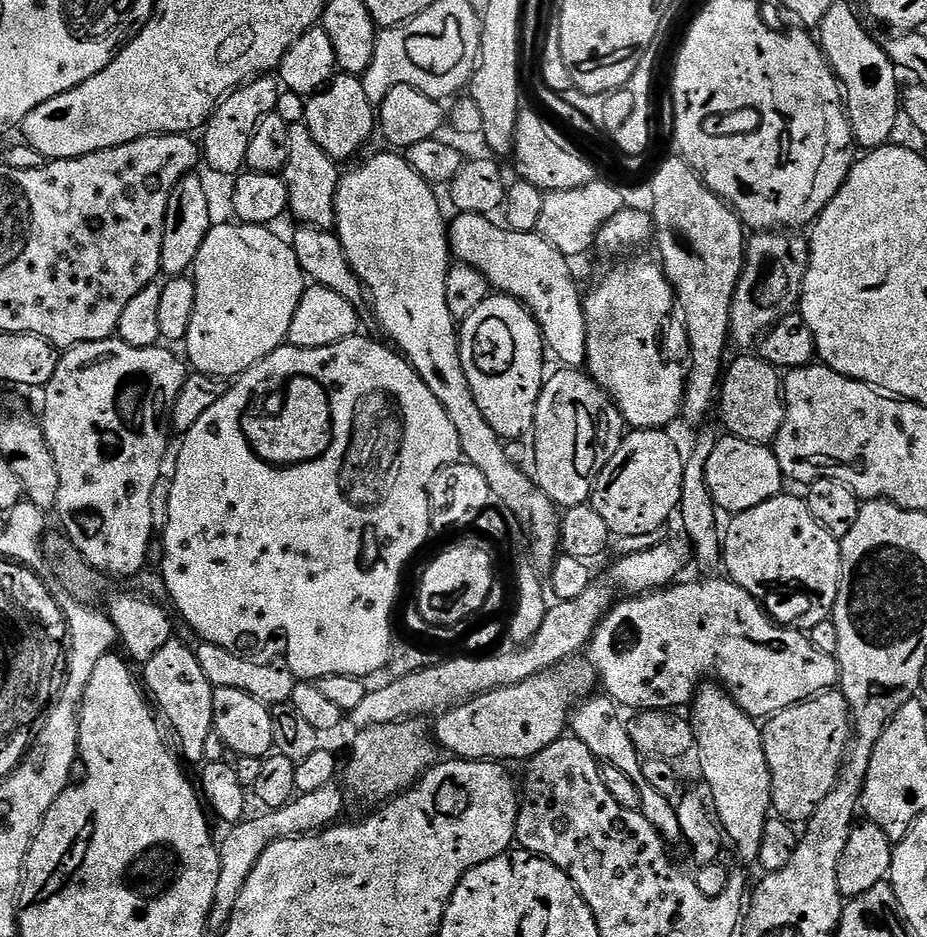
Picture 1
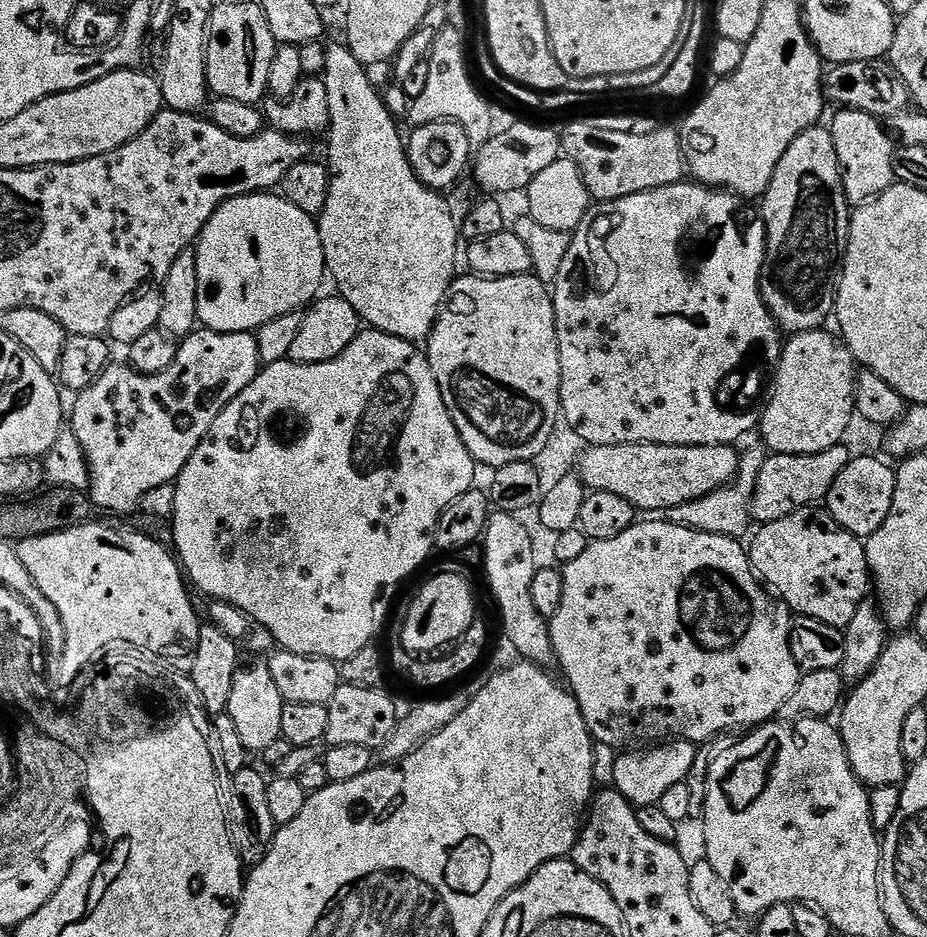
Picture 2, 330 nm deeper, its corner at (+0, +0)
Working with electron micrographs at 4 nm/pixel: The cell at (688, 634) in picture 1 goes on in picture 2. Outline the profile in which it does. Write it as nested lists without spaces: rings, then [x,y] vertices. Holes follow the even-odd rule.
[[[644,518],[622,530],[618,538],[591,541],[580,557],[563,565],[562,606],[558,606],[558,614],[550,618],[552,650],[555,663],[560,663],[565,676],[563,679],[572,697],[578,702],[582,718],[586,718],[588,732],[597,745],[609,744],[615,750],[624,750],[645,742],[667,742],[673,739],[690,740],[700,746],[703,740],[719,732],[728,732],[731,728],[752,730],[763,726],[775,717],[772,715],[779,708],[783,709],[787,705],[802,675],[800,667],[794,662],[794,654],[790,654],[788,641],[794,616],[787,604],[777,602],[766,591],[752,567],[745,545],[743,548],[740,543],[739,539],[730,536],[706,534],[681,524],[672,524],[667,518]]]

